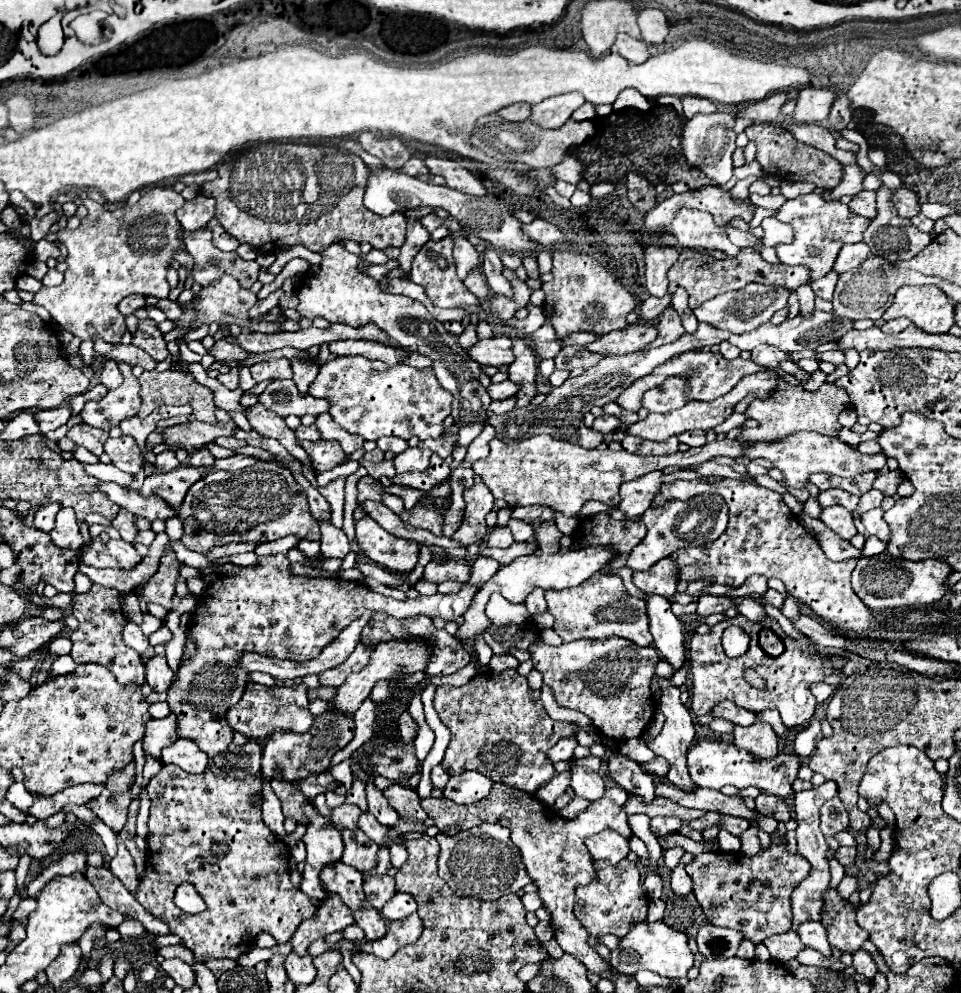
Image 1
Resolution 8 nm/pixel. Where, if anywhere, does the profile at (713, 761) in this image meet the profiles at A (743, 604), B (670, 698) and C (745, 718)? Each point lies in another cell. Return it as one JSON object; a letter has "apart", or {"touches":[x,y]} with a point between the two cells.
{"A":"apart","B":{"touches":[686,764]},"C":"apart"}

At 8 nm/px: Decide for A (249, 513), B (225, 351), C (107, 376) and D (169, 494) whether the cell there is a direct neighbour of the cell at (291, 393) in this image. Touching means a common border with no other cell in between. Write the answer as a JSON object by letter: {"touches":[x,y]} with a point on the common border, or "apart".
{"A":"apart","B":"apart","C":"apart","D":"apart"}

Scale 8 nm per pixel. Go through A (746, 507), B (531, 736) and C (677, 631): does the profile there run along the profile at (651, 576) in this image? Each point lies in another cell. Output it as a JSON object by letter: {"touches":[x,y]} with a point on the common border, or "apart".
{"A":{"touches":[678,566]},"B":"apart","C":{"touches":[657,595]}}

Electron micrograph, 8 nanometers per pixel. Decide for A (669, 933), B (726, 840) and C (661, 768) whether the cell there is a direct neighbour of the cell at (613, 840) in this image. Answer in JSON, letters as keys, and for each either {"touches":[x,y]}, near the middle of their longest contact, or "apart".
{"A":"apart","B":"apart","C":"apart"}

